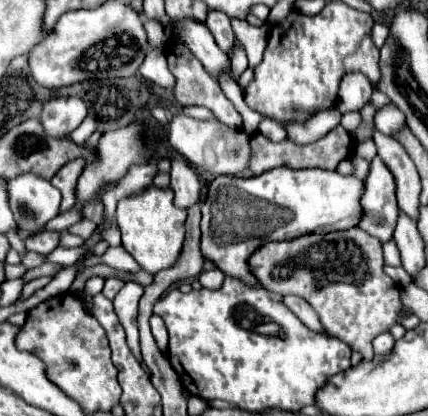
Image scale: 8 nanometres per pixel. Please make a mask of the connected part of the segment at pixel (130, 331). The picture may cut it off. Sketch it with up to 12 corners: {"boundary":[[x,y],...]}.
{"boundary":[[129,282],[113,300],[127,344],[140,363],[137,304],[143,286]]}

